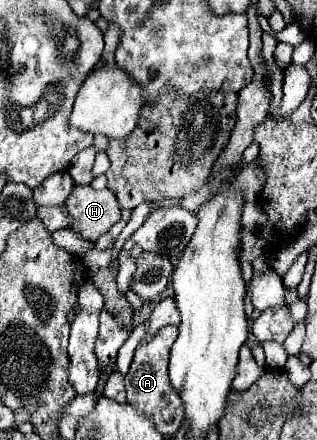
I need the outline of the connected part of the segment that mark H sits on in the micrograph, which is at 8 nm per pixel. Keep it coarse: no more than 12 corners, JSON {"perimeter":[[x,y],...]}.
{"perimeter":[[76,185],[64,205],[90,243],[120,221],[110,189]]}

